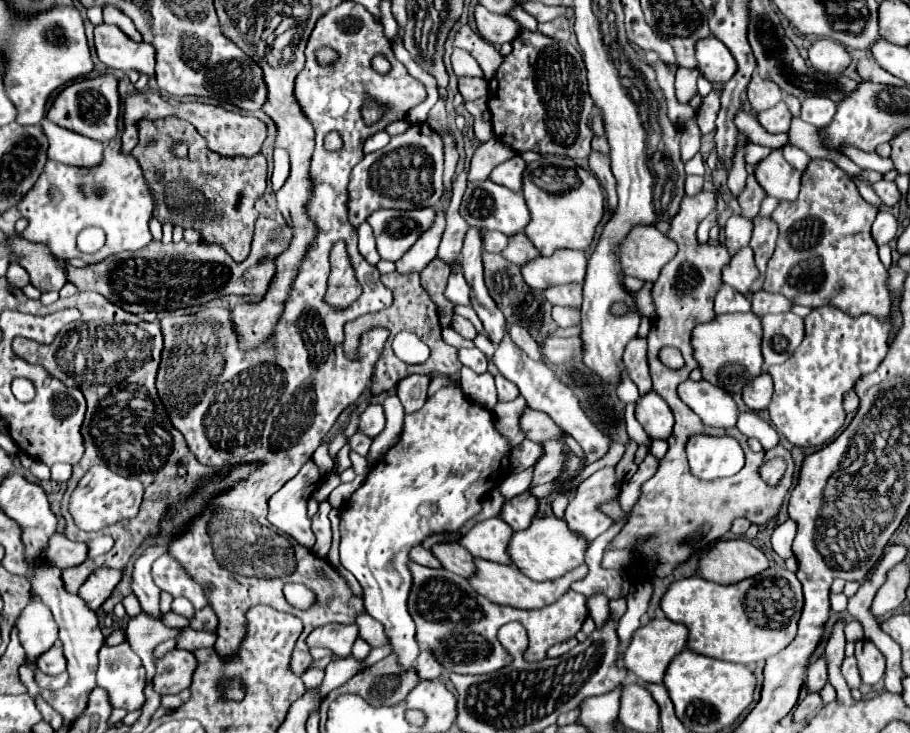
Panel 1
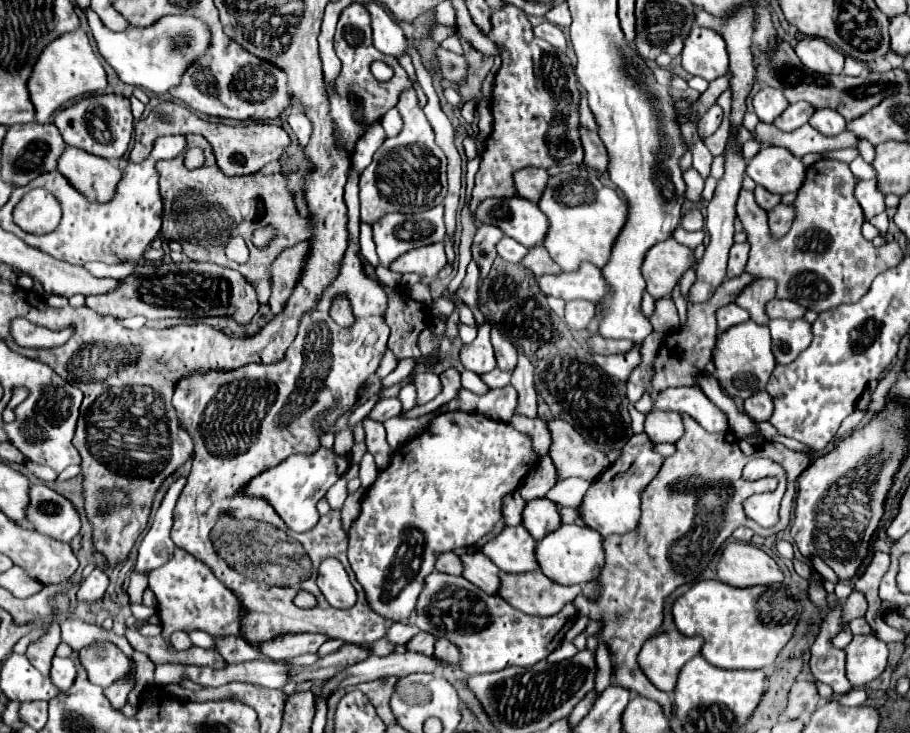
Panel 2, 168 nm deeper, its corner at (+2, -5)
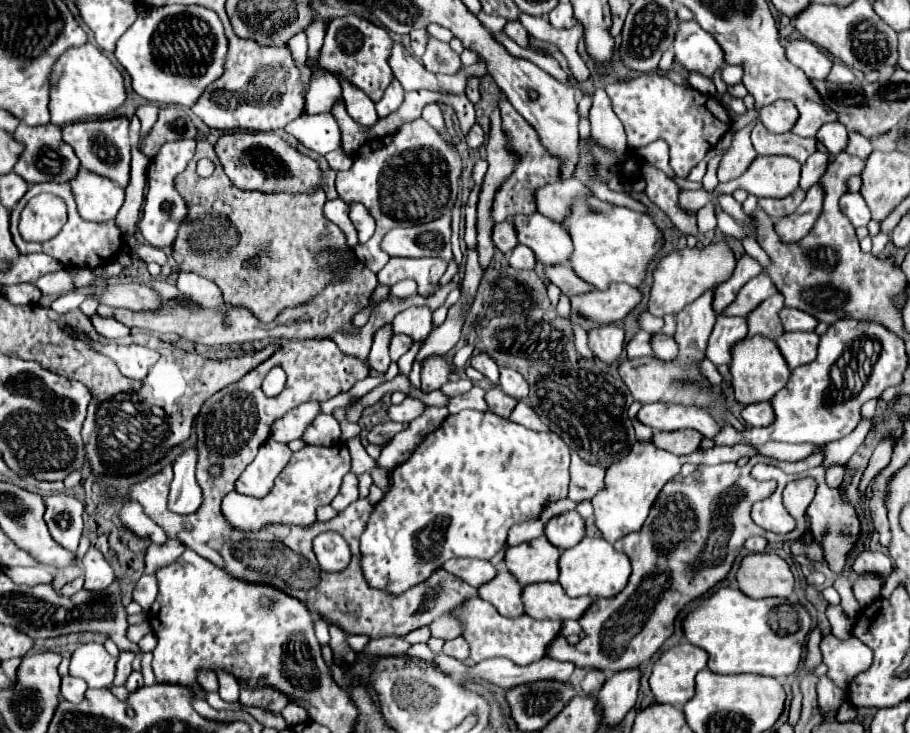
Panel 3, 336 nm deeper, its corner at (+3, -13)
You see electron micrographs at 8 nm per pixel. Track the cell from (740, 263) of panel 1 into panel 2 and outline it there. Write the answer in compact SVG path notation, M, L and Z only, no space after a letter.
M755 278L739 292L735 302L751 314L751 320L757 324L767 324L769 318L765 314L765 304L771 298L775 298L775 282L771 278Z

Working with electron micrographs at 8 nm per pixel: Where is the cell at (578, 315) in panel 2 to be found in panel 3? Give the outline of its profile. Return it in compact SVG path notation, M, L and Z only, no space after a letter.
M598 326L588 332L590 350L604 364L616 364L624 352L624 330L618 326Z

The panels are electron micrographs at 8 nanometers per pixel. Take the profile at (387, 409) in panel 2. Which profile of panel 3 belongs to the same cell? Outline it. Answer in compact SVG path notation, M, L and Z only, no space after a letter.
M406 398L402 404L398 406L390 406L390 418L394 422L412 422L414 418L418 418L422 412L426 410L426 404L414 398Z

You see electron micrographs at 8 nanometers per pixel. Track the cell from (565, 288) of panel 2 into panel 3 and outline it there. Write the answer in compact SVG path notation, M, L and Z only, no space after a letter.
M610 286L608 290L594 290L580 298L570 298L572 310L596 324L614 324L632 314L644 294L632 286Z

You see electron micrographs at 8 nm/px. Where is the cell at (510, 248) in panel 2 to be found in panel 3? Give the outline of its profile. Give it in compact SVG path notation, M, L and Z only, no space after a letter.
M518 244L518 246L510 252L508 262L510 262L510 266L516 268L516 270L534 270L534 266L536 266L536 256L534 256L534 252L532 252L528 246Z

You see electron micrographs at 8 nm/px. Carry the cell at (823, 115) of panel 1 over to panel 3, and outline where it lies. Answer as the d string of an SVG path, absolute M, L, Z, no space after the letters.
M830 122L830 124L824 124L824 126L818 130L816 138L828 148L830 154L836 156L836 154L840 154L840 152L846 148L846 144L848 144L848 130L846 130L844 124L840 124L840 122Z

